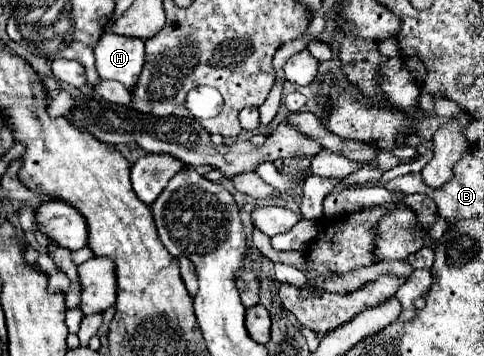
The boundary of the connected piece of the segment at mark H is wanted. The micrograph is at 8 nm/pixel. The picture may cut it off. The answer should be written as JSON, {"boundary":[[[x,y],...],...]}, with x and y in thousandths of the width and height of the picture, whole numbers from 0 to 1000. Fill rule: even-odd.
{"boundary":[[[219,87],[198,126],[198,194],[211,222],[240,222],[273,250],[298,183],[298,115]]]}

